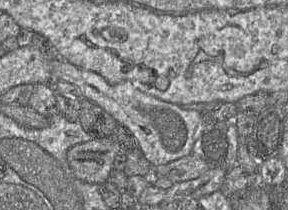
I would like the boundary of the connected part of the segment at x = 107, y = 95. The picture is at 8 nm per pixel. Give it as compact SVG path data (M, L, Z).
M57 56L51 59L53 81L62 80L75 85L82 99L94 102L122 124L136 138L139 149L153 168L165 165L192 153L194 134L202 115L191 109L160 100L136 87L131 82L110 83L99 73L86 70Z

